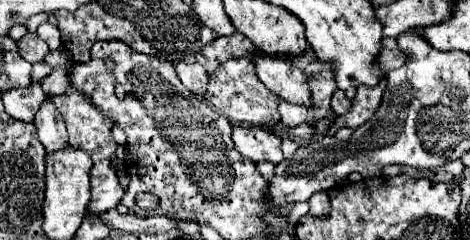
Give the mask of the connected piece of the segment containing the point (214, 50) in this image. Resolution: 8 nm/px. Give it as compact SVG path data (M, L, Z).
M232 33L228 37L216 37L212 43L204 45L198 53L196 59L198 63L202 63L206 67L208 73L214 73L214 69L218 65L222 65L224 61L232 59L232 57L248 57L252 59L252 53L256 53L256 45L252 41L248 41L248 37L244 37L242 33Z

